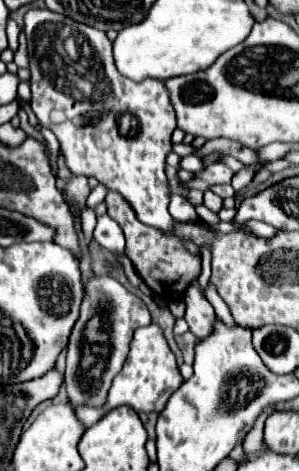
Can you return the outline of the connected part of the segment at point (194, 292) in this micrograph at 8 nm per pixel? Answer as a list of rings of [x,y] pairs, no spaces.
[[[198,278],[188,286],[184,292],[184,302],[186,302],[186,322],[190,326],[190,332],[196,338],[204,338],[210,334],[210,326],[214,320],[214,308],[202,294],[202,288],[198,284]]]

